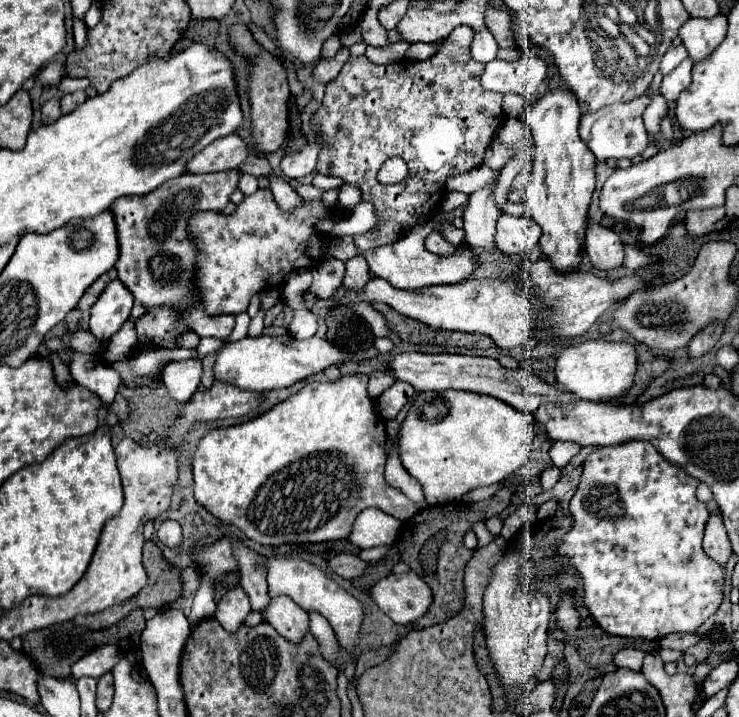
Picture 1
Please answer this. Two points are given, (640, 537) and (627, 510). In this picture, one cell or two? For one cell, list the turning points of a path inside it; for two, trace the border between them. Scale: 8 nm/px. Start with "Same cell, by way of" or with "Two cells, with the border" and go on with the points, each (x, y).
Same cell, by way of (649, 515)

